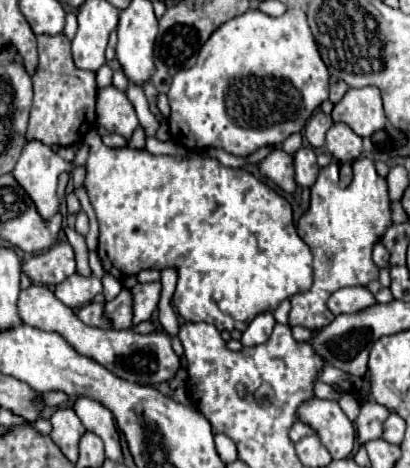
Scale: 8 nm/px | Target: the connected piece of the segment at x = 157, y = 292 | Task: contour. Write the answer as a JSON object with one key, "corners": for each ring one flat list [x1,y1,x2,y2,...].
{"corners":[[157,280,149,284,137,284,131,288,131,292,133,292,133,324,149,320,161,298,161,282]]}

